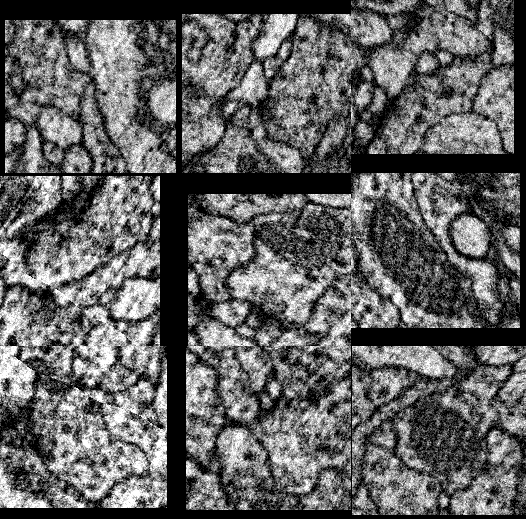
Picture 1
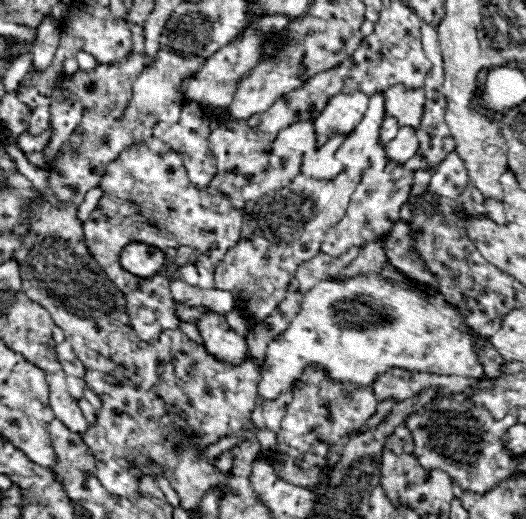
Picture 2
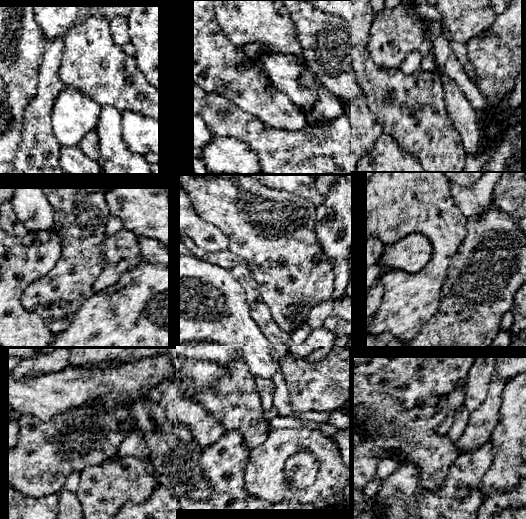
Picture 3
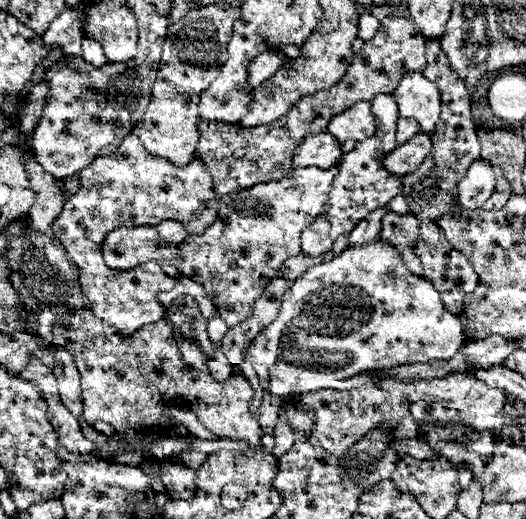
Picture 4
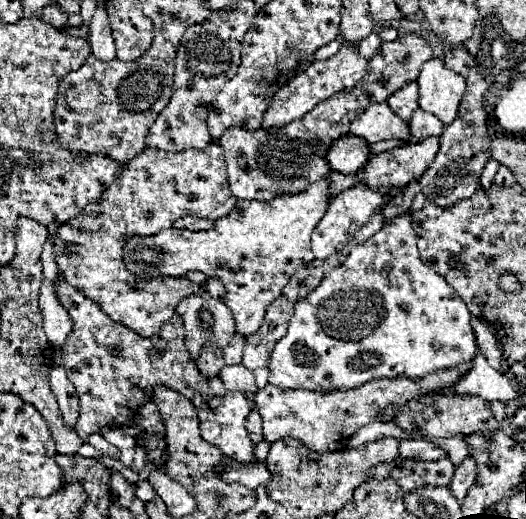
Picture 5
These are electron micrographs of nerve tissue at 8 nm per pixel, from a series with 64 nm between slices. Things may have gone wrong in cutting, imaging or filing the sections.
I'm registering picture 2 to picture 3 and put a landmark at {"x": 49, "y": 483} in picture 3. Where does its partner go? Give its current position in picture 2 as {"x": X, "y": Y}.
{"x": 477, "y": 481}

